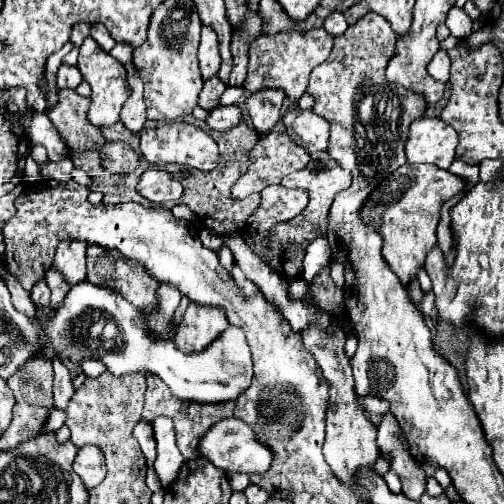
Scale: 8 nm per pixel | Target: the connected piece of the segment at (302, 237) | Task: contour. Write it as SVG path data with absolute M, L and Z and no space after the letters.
M312 153L306 169L300 169L298 173L290 173L282 179L282 185L286 185L286 187L308 187L310 189L310 203L306 205L306 209L298 217L290 219L286 223L286 227L274 227L274 237L270 243L270 269L272 271L282 275L284 279L292 279L294 275L300 275L304 249L316 237L326 235L326 219L328 219L330 205L334 201L334 195L348 189L350 181L352 181L350 171L342 169L328 153Z

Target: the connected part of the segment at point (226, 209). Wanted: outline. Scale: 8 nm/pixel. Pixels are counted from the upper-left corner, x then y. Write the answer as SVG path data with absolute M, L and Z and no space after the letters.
M240 121L240 125L234 125L234 129L226 129L226 131L212 131L208 127L206 133L212 135L212 139L216 141L216 145L220 147L220 163L214 171L210 173L200 173L197 169L190 169L191 175L184 177L180 169L172 169L172 173L176 173L176 179L182 181L184 185L184 195L180 197L178 203L184 203L190 207L190 211L194 211L208 229L212 229L218 235L232 235L236 231L240 231L246 223L246 219L260 207L260 195L254 193L242 201L232 201L230 199L230 187L236 183L238 177L242 177L248 169L248 151L256 145L258 135L254 133L254 127L248 125L250 121Z

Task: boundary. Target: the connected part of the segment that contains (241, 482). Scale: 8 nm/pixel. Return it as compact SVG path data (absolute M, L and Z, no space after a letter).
M232 473L232 475L228 475L228 481L230 481L232 491L244 491L250 485L246 473Z

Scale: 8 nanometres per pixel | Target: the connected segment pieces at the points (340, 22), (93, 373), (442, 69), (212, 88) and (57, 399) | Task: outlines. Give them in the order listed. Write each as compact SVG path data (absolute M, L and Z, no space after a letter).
M330 13L328 17L326 17L326 21L324 21L324 29L330 33L330 35L342 35L344 31L346 31L346 27L348 27L348 23L346 23L346 19L344 19L344 15L342 13Z
M82 361L82 371L88 375L88 377L98 377L100 373L104 373L106 369L104 369L104 365L100 365L100 361Z
M438 51L434 55L434 59L430 61L428 65L428 73L436 79L436 81L442 81L442 83L448 83L450 79L450 57L446 51Z
M218 75L210 77L208 81L204 81L202 93L198 95L198 105L200 105L200 107L204 107L206 111L214 109L214 107L218 105L220 95L224 93L224 89L226 89L226 85L220 81L220 77L218 77Z
M54 357L52 367L54 367L54 407L56 409L66 409L70 397L74 395L72 377L58 357Z

